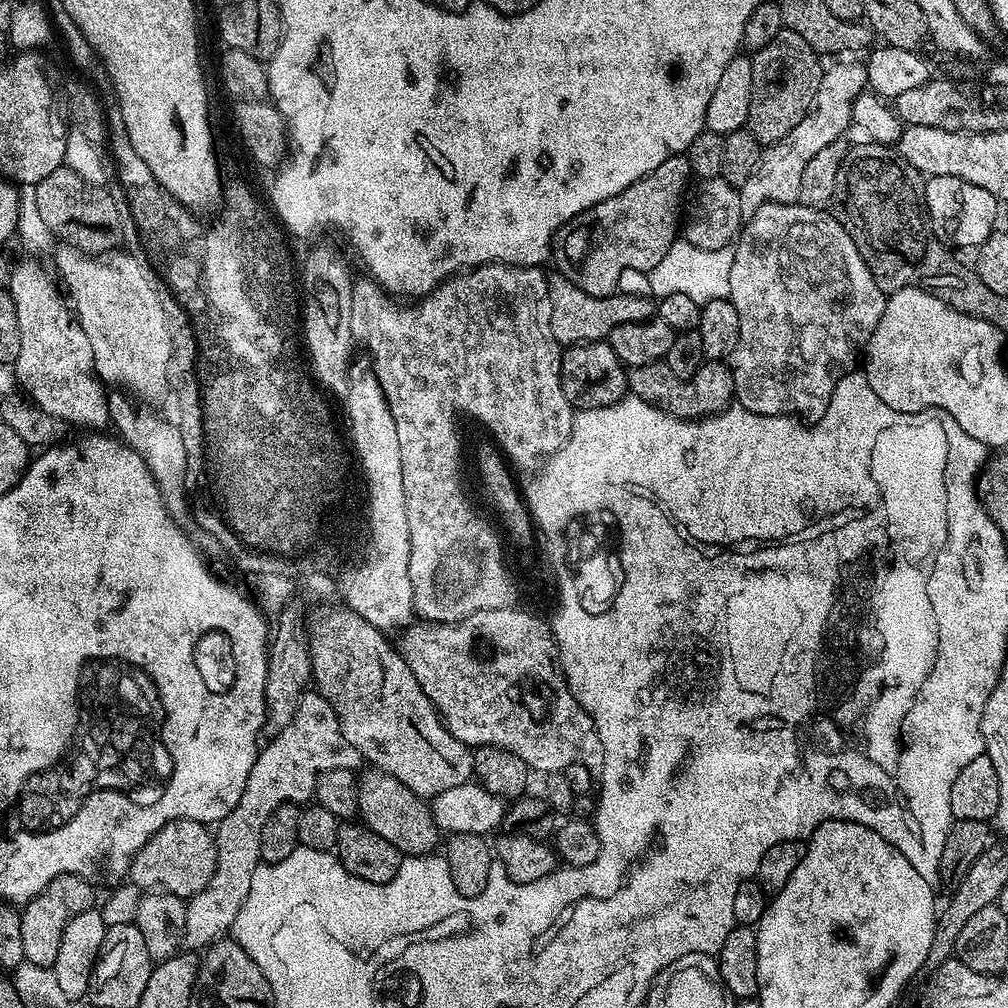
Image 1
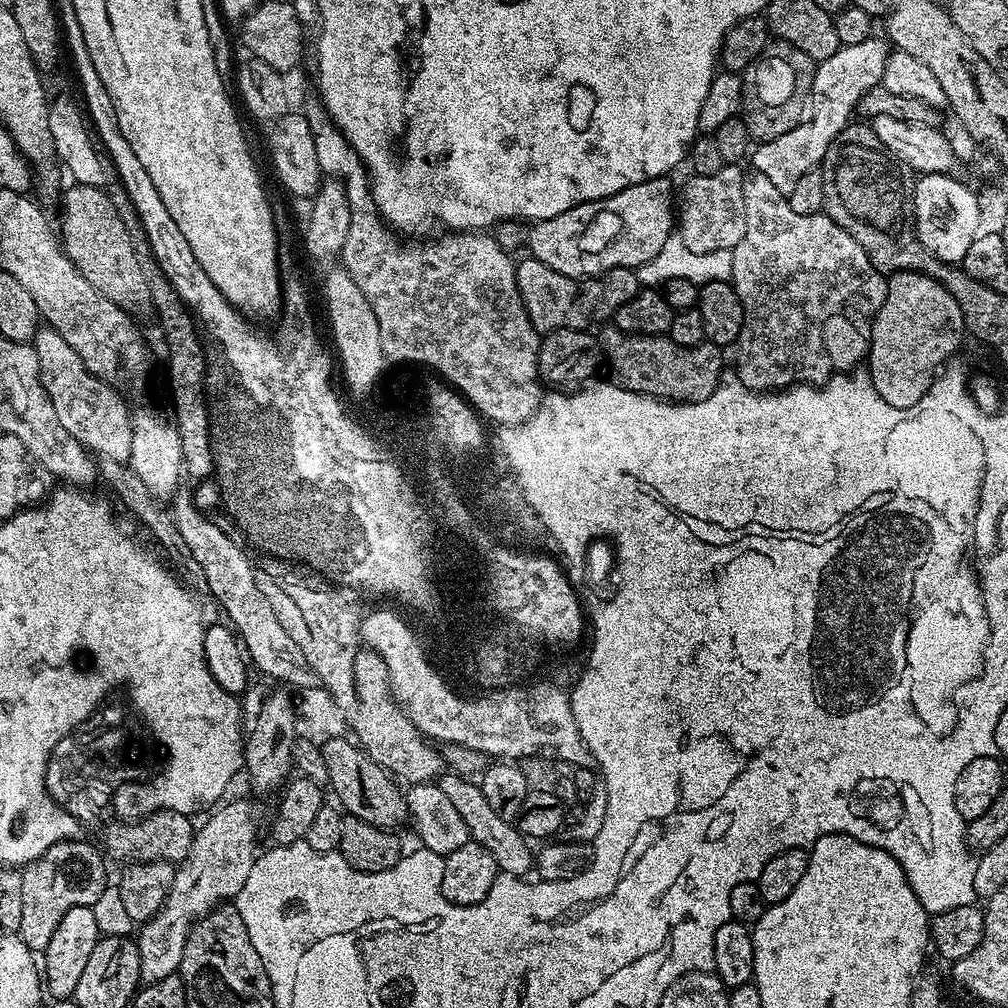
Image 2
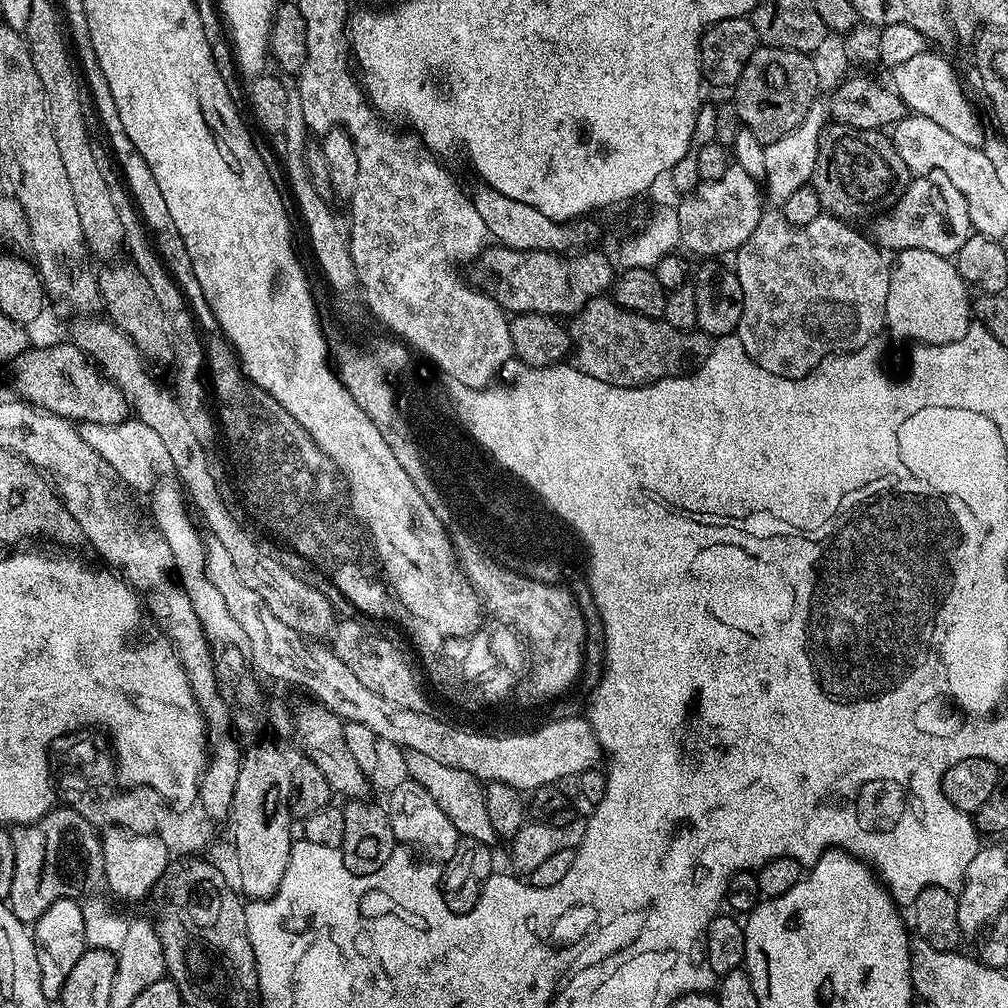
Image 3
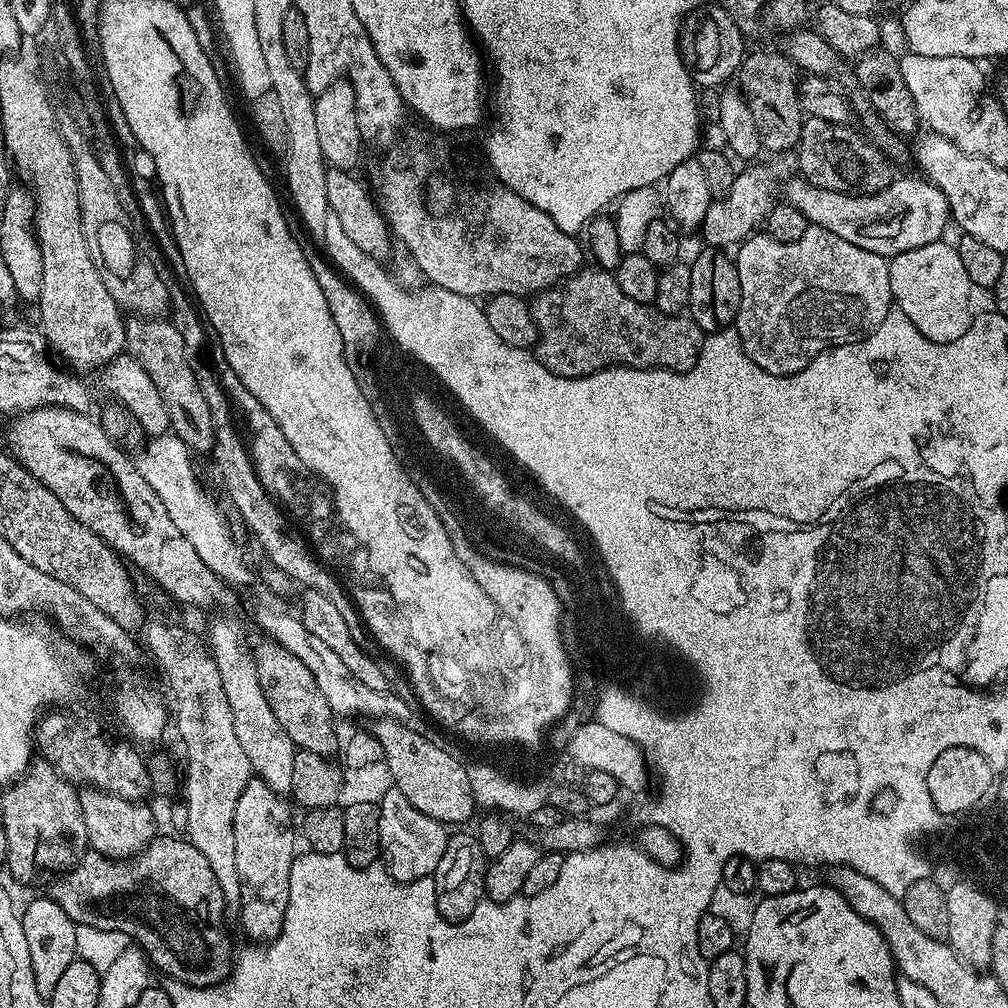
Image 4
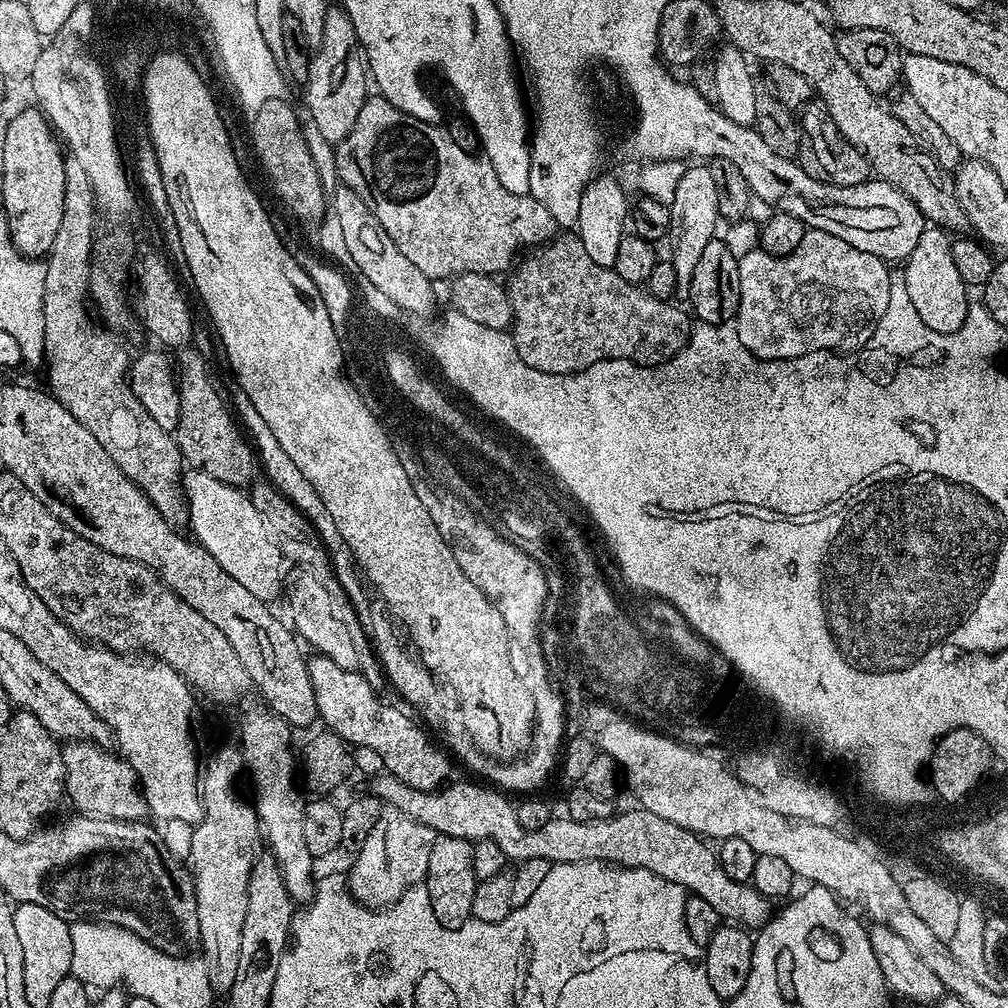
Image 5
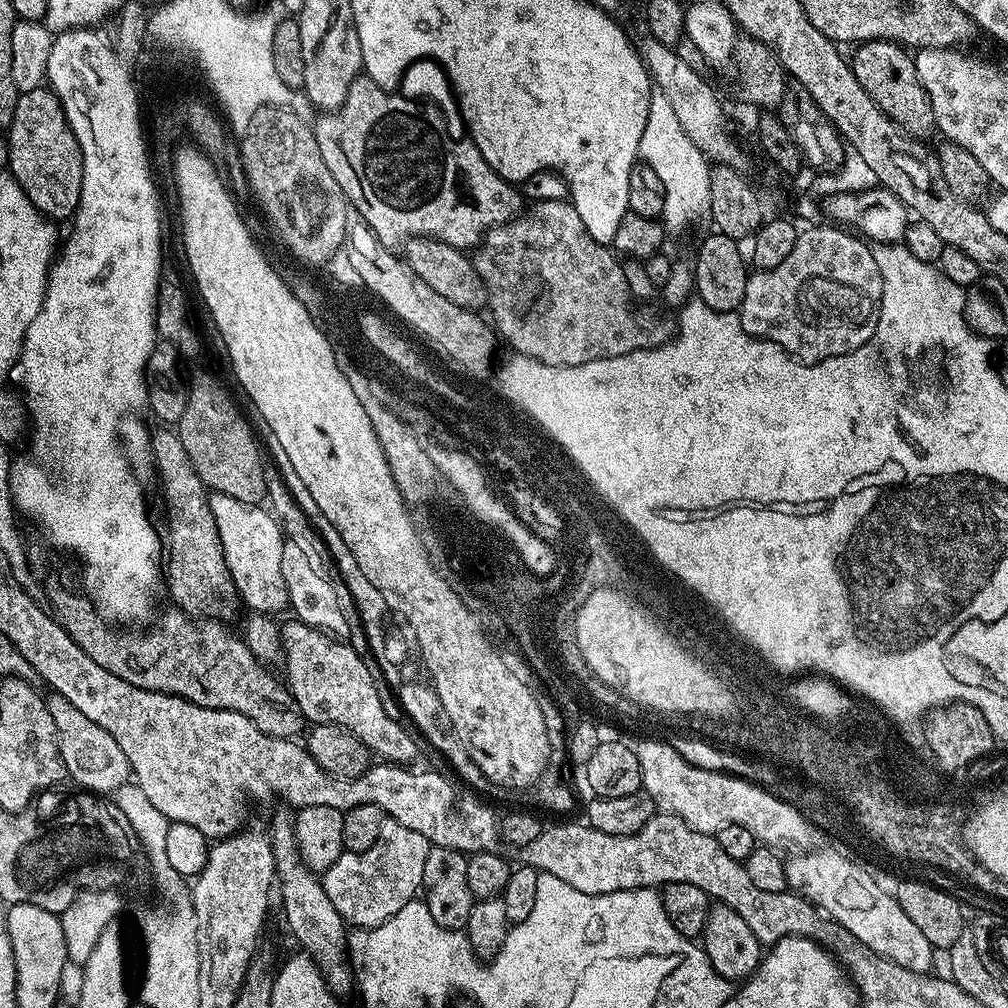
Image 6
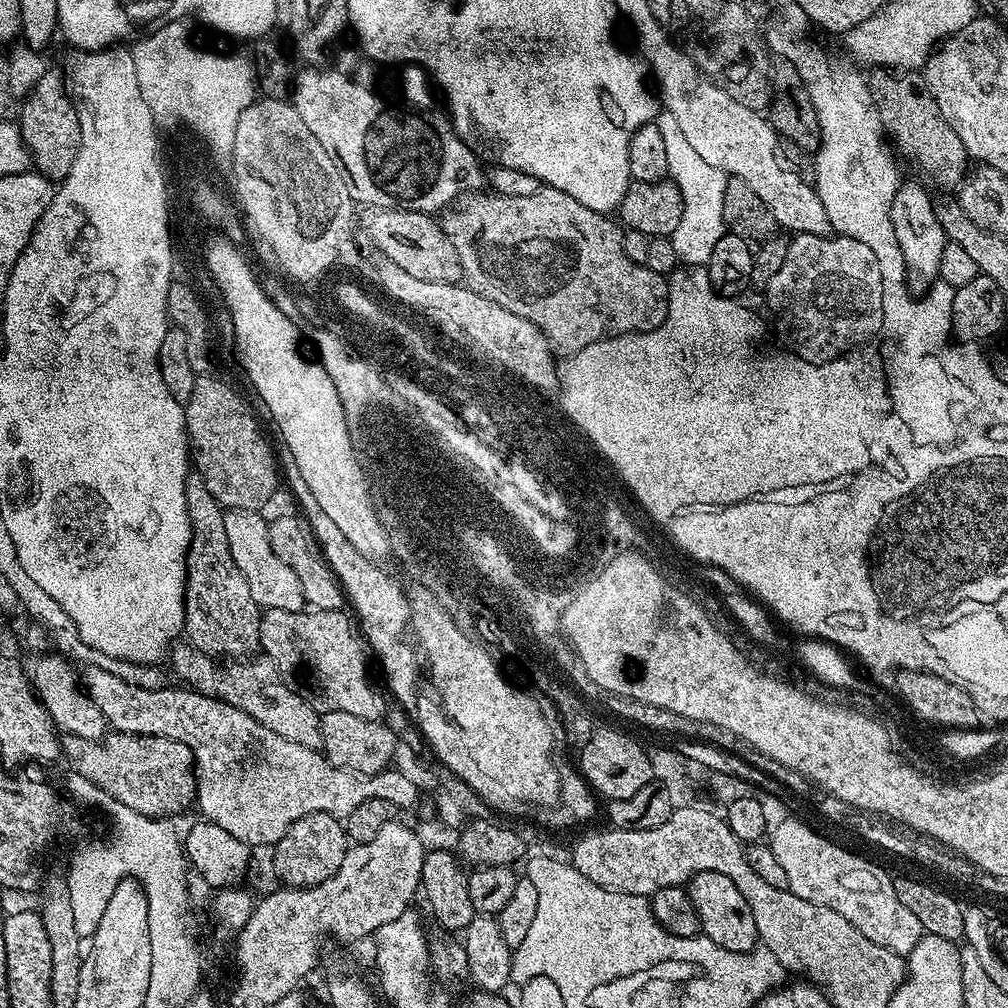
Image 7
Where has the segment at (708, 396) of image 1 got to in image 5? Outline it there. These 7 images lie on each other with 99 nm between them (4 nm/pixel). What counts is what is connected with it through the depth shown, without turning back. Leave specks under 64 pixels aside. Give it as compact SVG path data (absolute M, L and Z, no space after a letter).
M576 234L557 235L543 246L529 251L515 265L511 276L512 281L506 284L512 303L510 335L518 350L518 358L522 358L526 366L546 374L572 376L576 372L585 372L600 360L631 360L633 364L645 366L665 364L688 345L692 336L694 320L687 311L684 313L675 308L680 307L675 303L654 298L643 287L626 283L615 268L598 266L598 262L586 254L586 246L582 246Z

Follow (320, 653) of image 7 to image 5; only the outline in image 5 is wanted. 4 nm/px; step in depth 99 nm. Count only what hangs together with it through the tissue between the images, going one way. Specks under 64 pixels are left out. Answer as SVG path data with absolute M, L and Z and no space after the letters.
M316 654L309 659L308 673L316 699L316 714L321 721L324 719L323 727L327 731L341 736L353 749L369 748L376 752L377 758L384 763L383 771L387 775L398 777L416 790L434 792L449 779L449 757L441 751L437 741L402 709L383 704L361 672L344 670L338 662Z

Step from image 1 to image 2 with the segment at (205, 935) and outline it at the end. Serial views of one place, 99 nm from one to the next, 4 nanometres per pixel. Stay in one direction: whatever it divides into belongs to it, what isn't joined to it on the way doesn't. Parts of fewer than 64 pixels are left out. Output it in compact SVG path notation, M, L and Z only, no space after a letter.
M230 800L221 803L211 813L213 816L201 828L199 825L195 829L188 856L179 861L163 906L143 921L141 928L144 929L135 937L140 978L144 984L177 975L193 923L207 916L213 908L231 901L242 890L242 882L250 878L252 863L258 855L256 820L246 801Z

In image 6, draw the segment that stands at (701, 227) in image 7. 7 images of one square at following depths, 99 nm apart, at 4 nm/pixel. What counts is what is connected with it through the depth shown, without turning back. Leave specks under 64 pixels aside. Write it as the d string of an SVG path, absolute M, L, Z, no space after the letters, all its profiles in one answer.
M653 87L650 110L647 112L646 128L639 143L641 161L648 163L662 181L664 200L663 214L660 217L667 233L678 234L690 222L708 212L710 202L711 165L704 153L690 141L682 128L678 114L670 98L660 87Z

